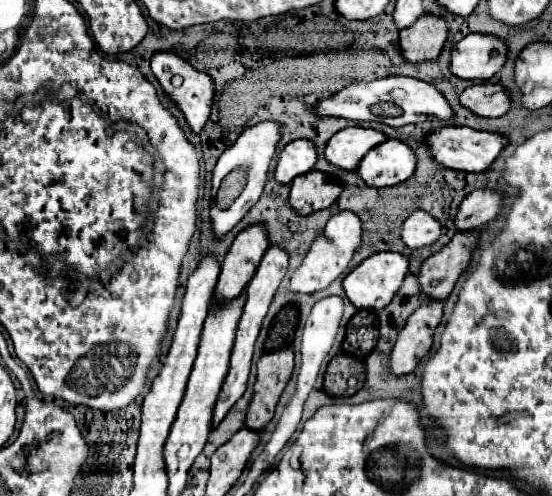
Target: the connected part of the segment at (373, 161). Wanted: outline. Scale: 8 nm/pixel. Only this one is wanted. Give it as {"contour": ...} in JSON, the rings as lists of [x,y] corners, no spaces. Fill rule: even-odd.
{"contour":[[[387,139],[381,145],[373,147],[359,163],[357,173],[363,179],[367,187],[391,187],[399,185],[405,179],[413,175],[413,169],[417,165],[417,159],[413,157],[413,151],[397,141]]]}

